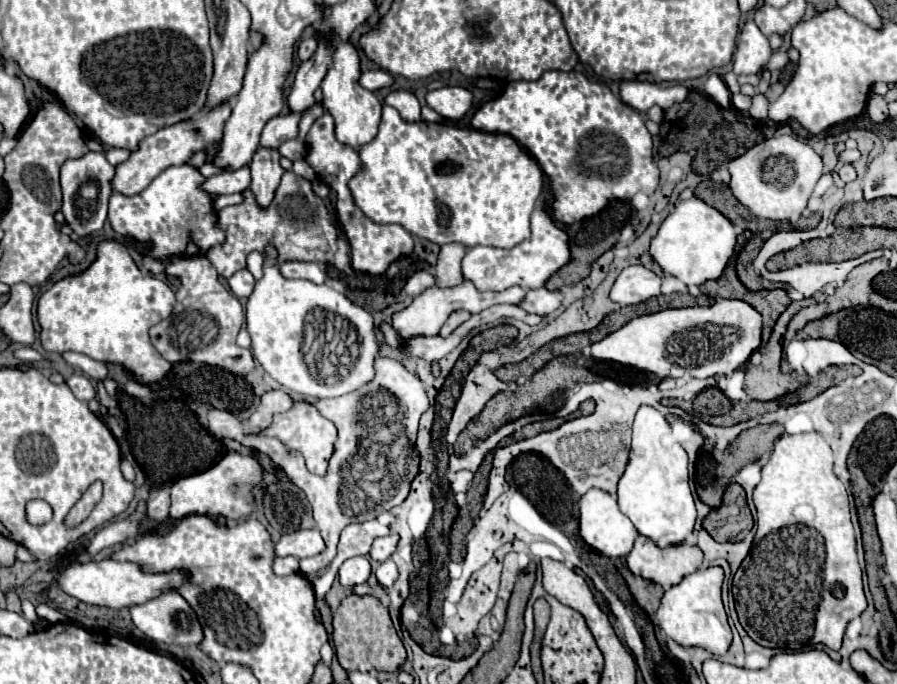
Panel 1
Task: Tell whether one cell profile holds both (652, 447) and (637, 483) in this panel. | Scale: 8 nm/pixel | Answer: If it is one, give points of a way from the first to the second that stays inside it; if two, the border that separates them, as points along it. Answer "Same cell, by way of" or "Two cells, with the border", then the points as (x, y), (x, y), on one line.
Same cell, by way of (653, 468)

